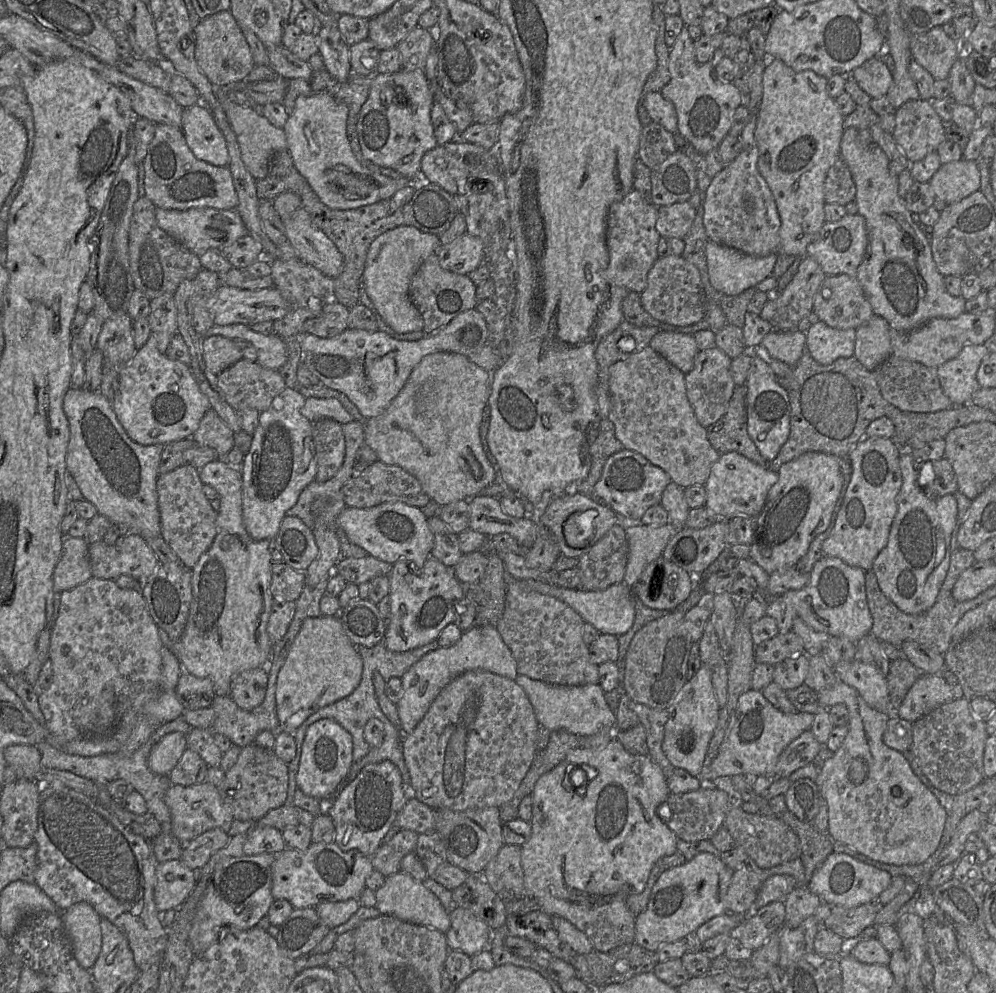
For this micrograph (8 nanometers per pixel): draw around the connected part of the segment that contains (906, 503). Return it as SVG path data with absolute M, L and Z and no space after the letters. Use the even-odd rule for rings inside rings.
M902 449L899 456L902 485L896 497L897 513L894 517L887 545L875 558L871 570L875 573L879 587L901 611L921 614L936 602L939 590L946 577L951 557L950 540L957 519L957 500L954 494L941 497L929 496L918 484L918 470L914 468L909 449Z

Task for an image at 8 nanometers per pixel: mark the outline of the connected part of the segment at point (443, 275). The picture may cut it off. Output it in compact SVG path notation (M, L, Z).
M437 253L430 255L413 275L408 293L410 300L423 318L423 329L427 334L434 333L451 322L459 314L476 307L477 286L468 275L457 274L443 269Z

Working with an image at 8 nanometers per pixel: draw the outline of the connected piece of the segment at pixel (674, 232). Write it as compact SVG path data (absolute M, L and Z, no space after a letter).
M688 201L657 208L656 231L661 237L683 239L691 229L696 209Z

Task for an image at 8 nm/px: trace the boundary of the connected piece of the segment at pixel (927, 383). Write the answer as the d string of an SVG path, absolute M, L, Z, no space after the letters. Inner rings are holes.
M891 354L873 373L882 397L899 410L927 413L954 406L943 392L937 375L937 368Z

